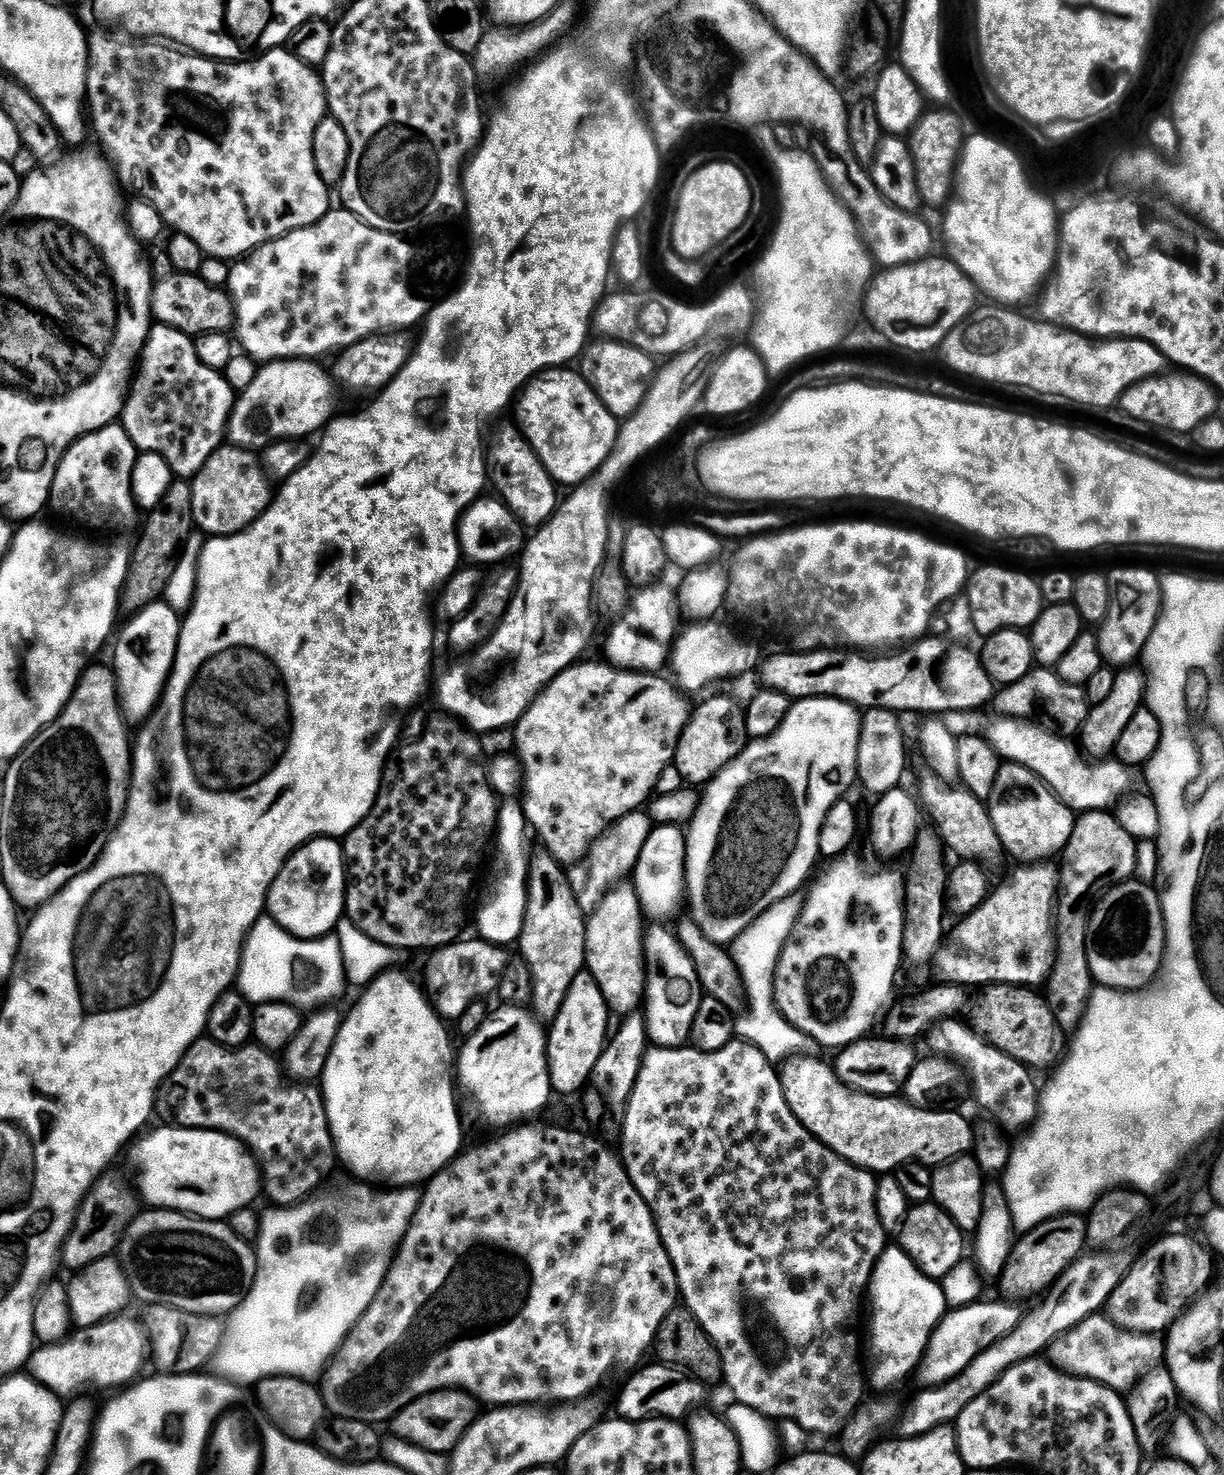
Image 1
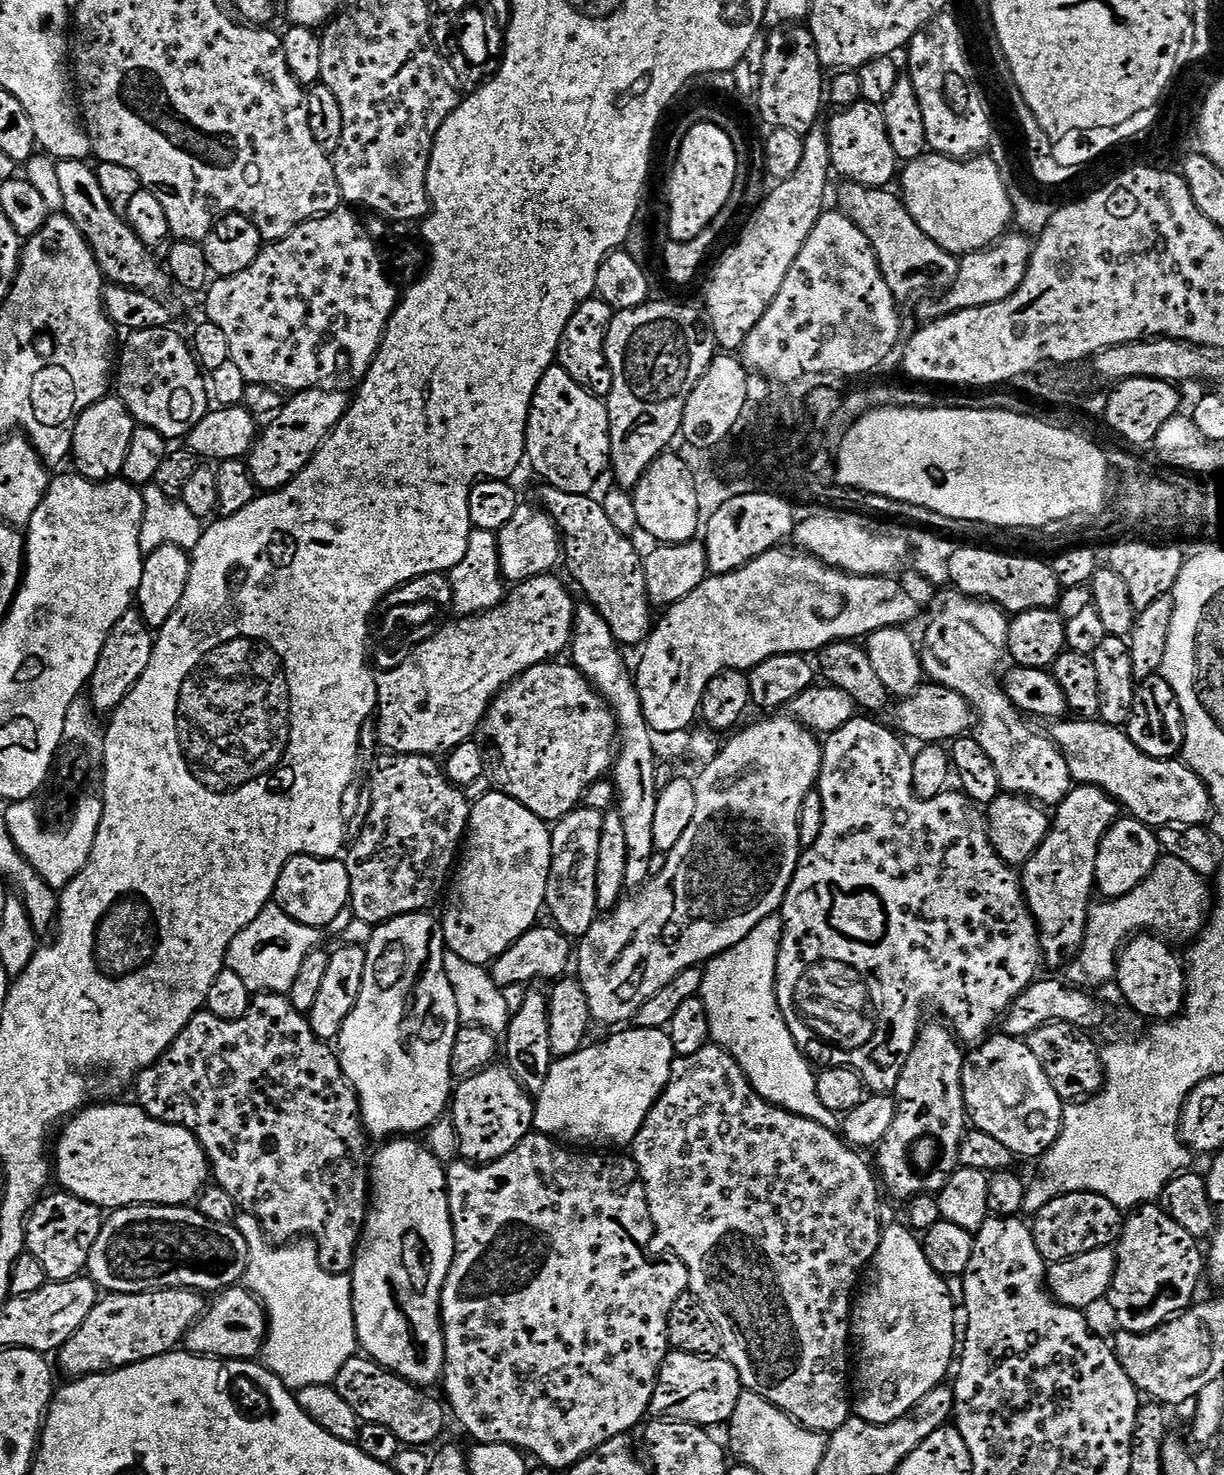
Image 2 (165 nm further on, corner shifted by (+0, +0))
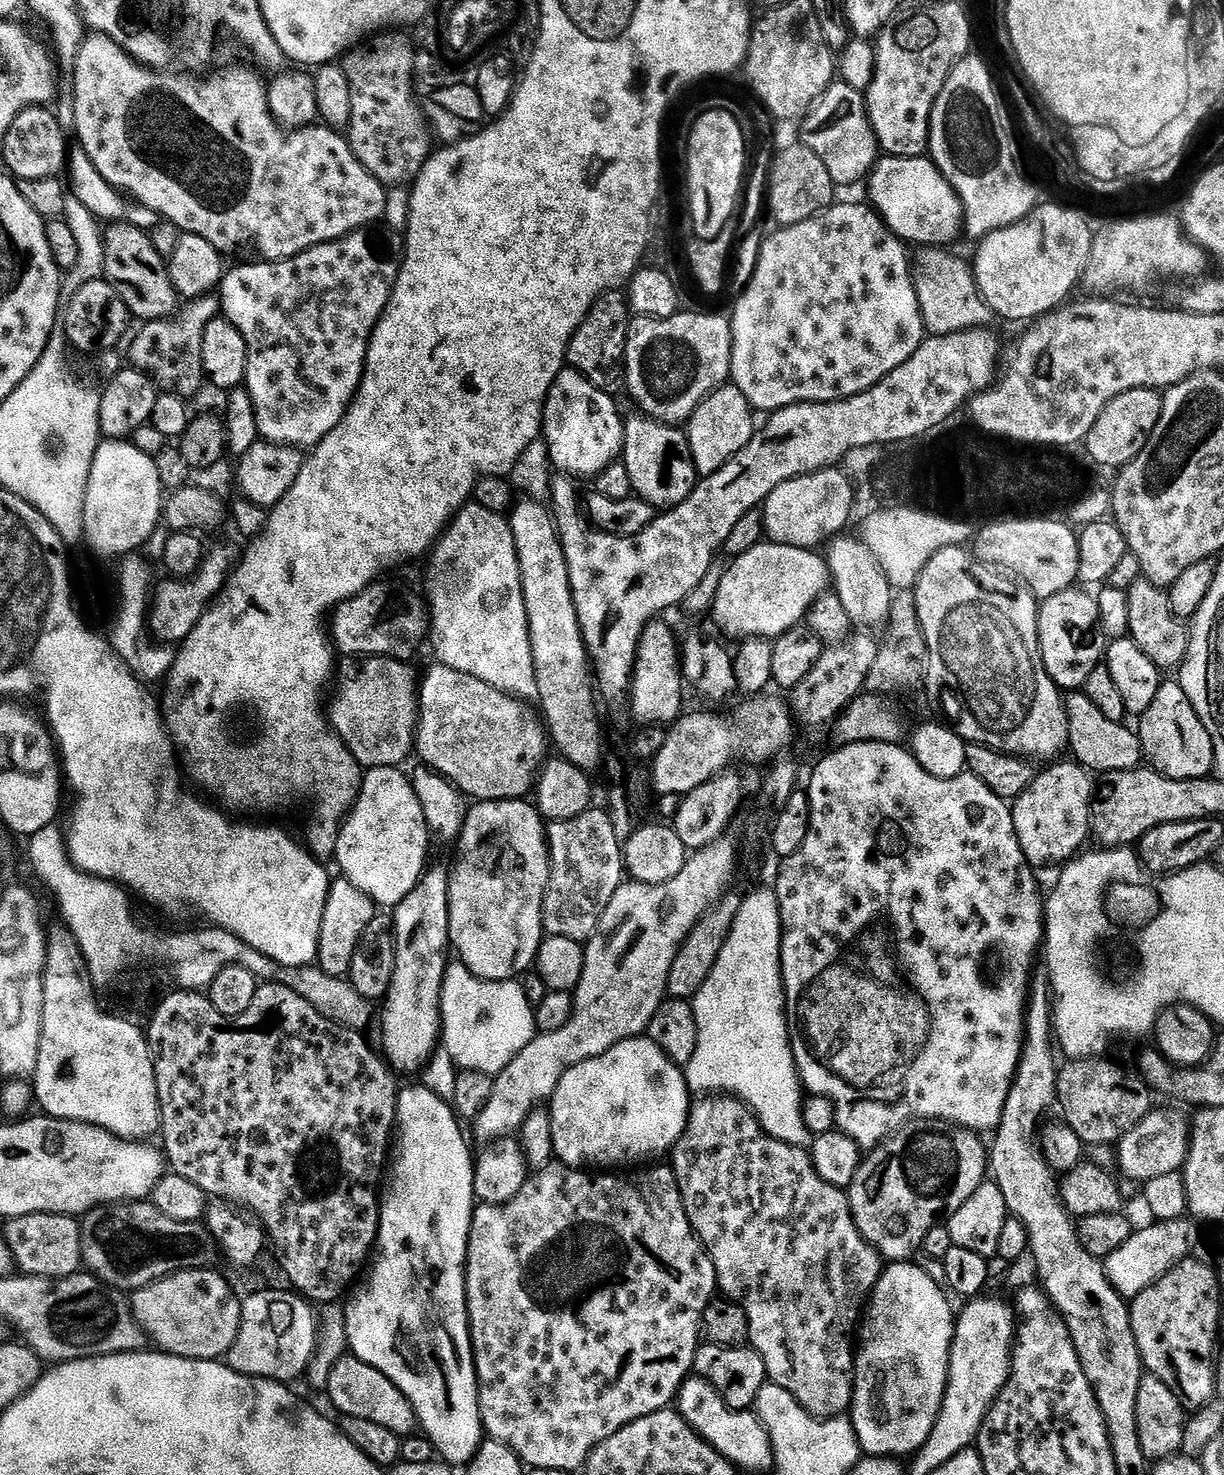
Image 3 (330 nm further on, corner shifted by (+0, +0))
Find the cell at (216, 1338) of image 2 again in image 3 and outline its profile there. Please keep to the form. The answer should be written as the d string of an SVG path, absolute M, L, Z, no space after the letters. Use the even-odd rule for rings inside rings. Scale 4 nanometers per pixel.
M264 1288L241 1299L242 1318L238 1338L229 1350L226 1363L235 1372L247 1376L261 1376L264 1380L292 1382L305 1375L318 1345L318 1316L312 1313L313 1305L295 1291L283 1292L280 1288Z

